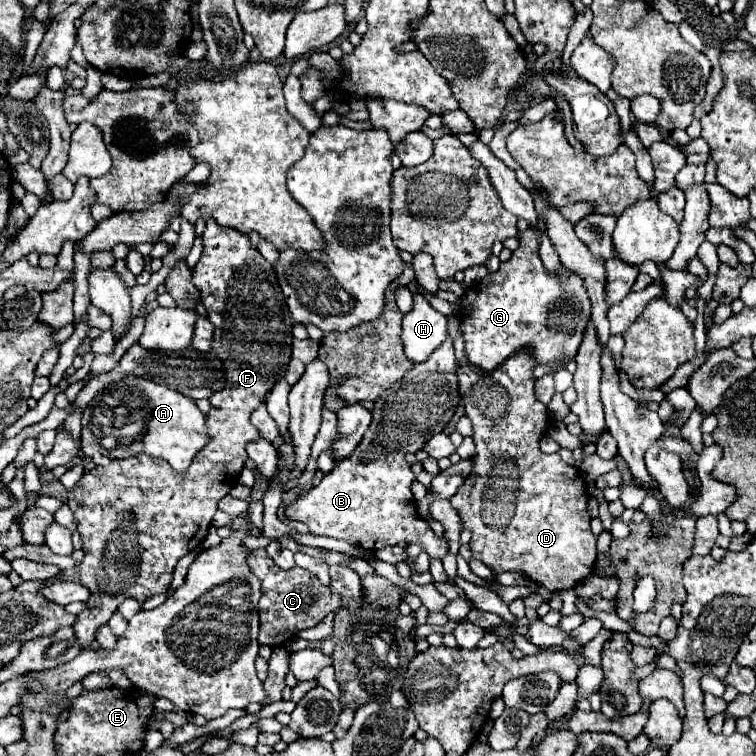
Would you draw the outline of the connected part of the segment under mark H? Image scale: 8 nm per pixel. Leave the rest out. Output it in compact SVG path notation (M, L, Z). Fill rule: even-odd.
M416 293L414 309L402 319L404 355L414 365L424 363L436 347L446 339L446 317L430 307L430 303Z

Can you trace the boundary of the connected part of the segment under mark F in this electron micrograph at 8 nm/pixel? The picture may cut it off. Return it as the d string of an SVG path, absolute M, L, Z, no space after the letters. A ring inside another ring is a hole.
M206 221L204 253L202 253L198 265L192 269L192 283L200 289L200 293L202 293L202 305L204 305L204 309L206 309L206 313L208 313L208 319L210 319L210 321L214 323L214 327L216 327L212 345L214 345L214 351L218 353L218 357L222 359L224 371L226 371L226 387L210 397L212 409L210 409L210 413L208 413L206 425L208 425L208 433L210 433L212 439L210 439L210 443L194 457L192 465L190 465L184 473L170 471L170 465L168 465L166 461L162 461L162 459L152 459L152 457L148 457L148 455L138 455L138 457L128 457L128 459L116 459L116 461L110 461L110 465L106 465L106 467L94 467L92 471L86 471L84 477L78 481L78 485L68 493L68 507L72 509L72 513L74 513L76 521L78 521L78 533L80 533L80 537L82 537L82 549L84 549L84 553L86 553L86 555L84 555L84 561L80 563L80 583L90 589L90 599L86 601L88 607L76 615L76 625L74 625L78 643L80 643L82 647L90 647L90 643L94 641L96 629L98 629L100 625L108 623L108 619L118 611L118 605L120 605L126 597L132 597L132 599L136 599L138 603L144 603L144 601L150 599L152 595L164 593L164 591L170 587L170 583L172 583L172 573L174 573L174 567L176 567L178 559L184 557L186 553L190 553L192 549L200 547L200 543L204 541L204 537L206 537L206 533L208 533L208 529L210 529L210 521L212 521L212 517L214 517L214 513L216 513L216 509L218 509L218 501L220 501L222 497L226 497L226 495L230 493L230 489L238 483L236 479L238 479L242 467L244 467L244 461L248 459L246 445L248 445L250 441L254 441L254 439L260 437L260 433L258 433L258 431L252 427L252 423L250 423L250 413L252 413L258 405L264 403L266 393L274 387L274 383L280 381L280 379L284 379L284 373L286 373L286 367L288 367L288 361L290 361L290 353L292 353L292 351L290 351L290 343L292 343L292 325L294 325L292 315L290 315L290 311L288 311L288 305L286 305L286 301L284 301L284 295L282 295L282 291L280 291L280 285L278 285L278 279L276 279L276 273L274 273L272 265L270 265L268 261L264 261L264 257L262 257L256 249L250 247L250 239L248 239L246 235L238 233L236 229L224 229L224 227L218 225L216 221Z

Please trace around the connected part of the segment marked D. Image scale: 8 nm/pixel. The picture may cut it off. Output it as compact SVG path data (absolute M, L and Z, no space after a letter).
M520 351L514 357L506 359L498 369L494 369L492 373L484 373L480 369L476 369L470 363L462 363L458 367L458 381L460 381L460 395L462 395L462 403L466 407L466 417L470 417L472 425L474 425L474 443L476 443L476 457L474 461L474 471L470 477L466 477L466 483L458 489L458 493L450 499L452 507L458 511L462 525L468 527L472 531L472 539L470 539L470 549L472 555L476 559L480 559L486 567L490 567L494 571L494 575L500 575L504 571L516 571L526 575L528 579L532 579L534 583L550 589L550 591L562 591L562 589L572 589L574 585L578 585L582 579L590 577L594 571L594 563L596 563L596 535L592 535L590 531L590 515L586 511L586 501L588 501L588 491L586 491L586 481L584 477L578 473L576 467L568 465L566 461L562 461L560 455L546 455L540 451L540 437L548 431L550 423L548 423L548 409L536 401L534 397L534 377L532 377L532 369L536 367L534 359L530 357L528 351Z

